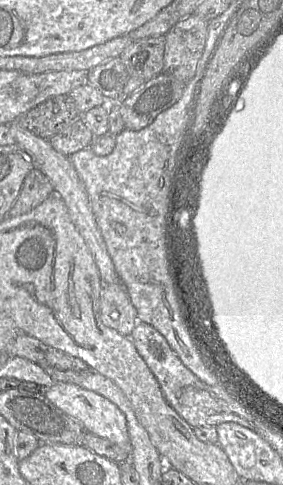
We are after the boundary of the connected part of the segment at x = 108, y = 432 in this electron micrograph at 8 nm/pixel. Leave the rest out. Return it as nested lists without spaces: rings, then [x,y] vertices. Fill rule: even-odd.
[[[55,383],[44,395],[61,411],[79,421],[87,432],[105,438],[131,453],[126,417],[107,398],[74,383]]]

